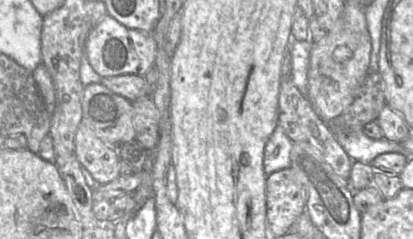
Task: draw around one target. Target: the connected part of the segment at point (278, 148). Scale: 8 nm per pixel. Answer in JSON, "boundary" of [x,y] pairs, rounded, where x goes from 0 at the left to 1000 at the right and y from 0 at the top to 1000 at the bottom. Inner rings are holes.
{"boundary":[[[671,523],[639,619],[637,707],[646,736],[666,715],[700,703],[707,590],[680,523]]]}

